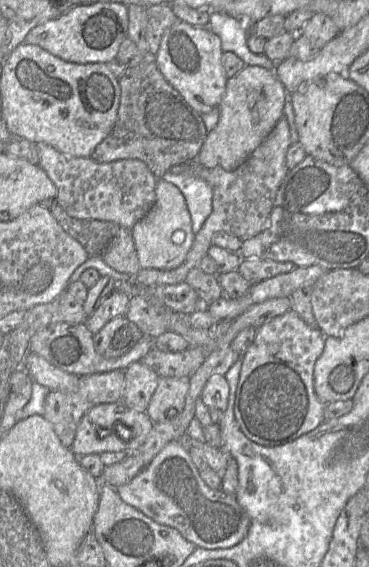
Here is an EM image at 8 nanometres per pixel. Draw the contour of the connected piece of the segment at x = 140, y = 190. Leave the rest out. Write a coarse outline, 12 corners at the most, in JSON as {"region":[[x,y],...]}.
{"region":[[36,144],[72,218],[132,229],[158,178],[141,160],[99,163]]}

